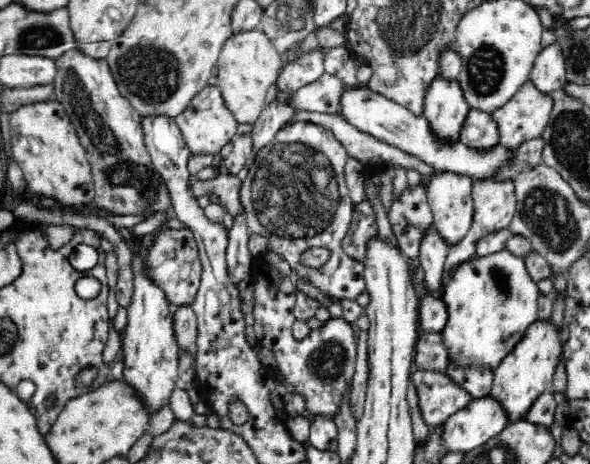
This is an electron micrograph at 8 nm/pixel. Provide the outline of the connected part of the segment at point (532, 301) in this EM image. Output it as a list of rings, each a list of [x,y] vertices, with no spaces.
[[[502,248],[500,251],[492,252],[484,256],[476,257],[470,261],[464,261],[456,269],[456,271],[451,273],[451,279],[449,283],[445,285],[445,293],[443,300],[448,306],[448,323],[442,331],[442,336],[444,336],[444,342],[446,342],[446,348],[448,348],[449,358],[452,360],[458,360],[458,362],[464,362],[464,364],[469,364],[470,362],[478,362],[478,364],[486,364],[488,366],[495,367],[512,351],[512,348],[516,345],[517,341],[523,336],[525,329],[538,317],[538,296],[540,295],[540,290],[535,279],[531,277],[528,272],[527,266],[525,265],[525,258],[513,254],[508,248]]]

